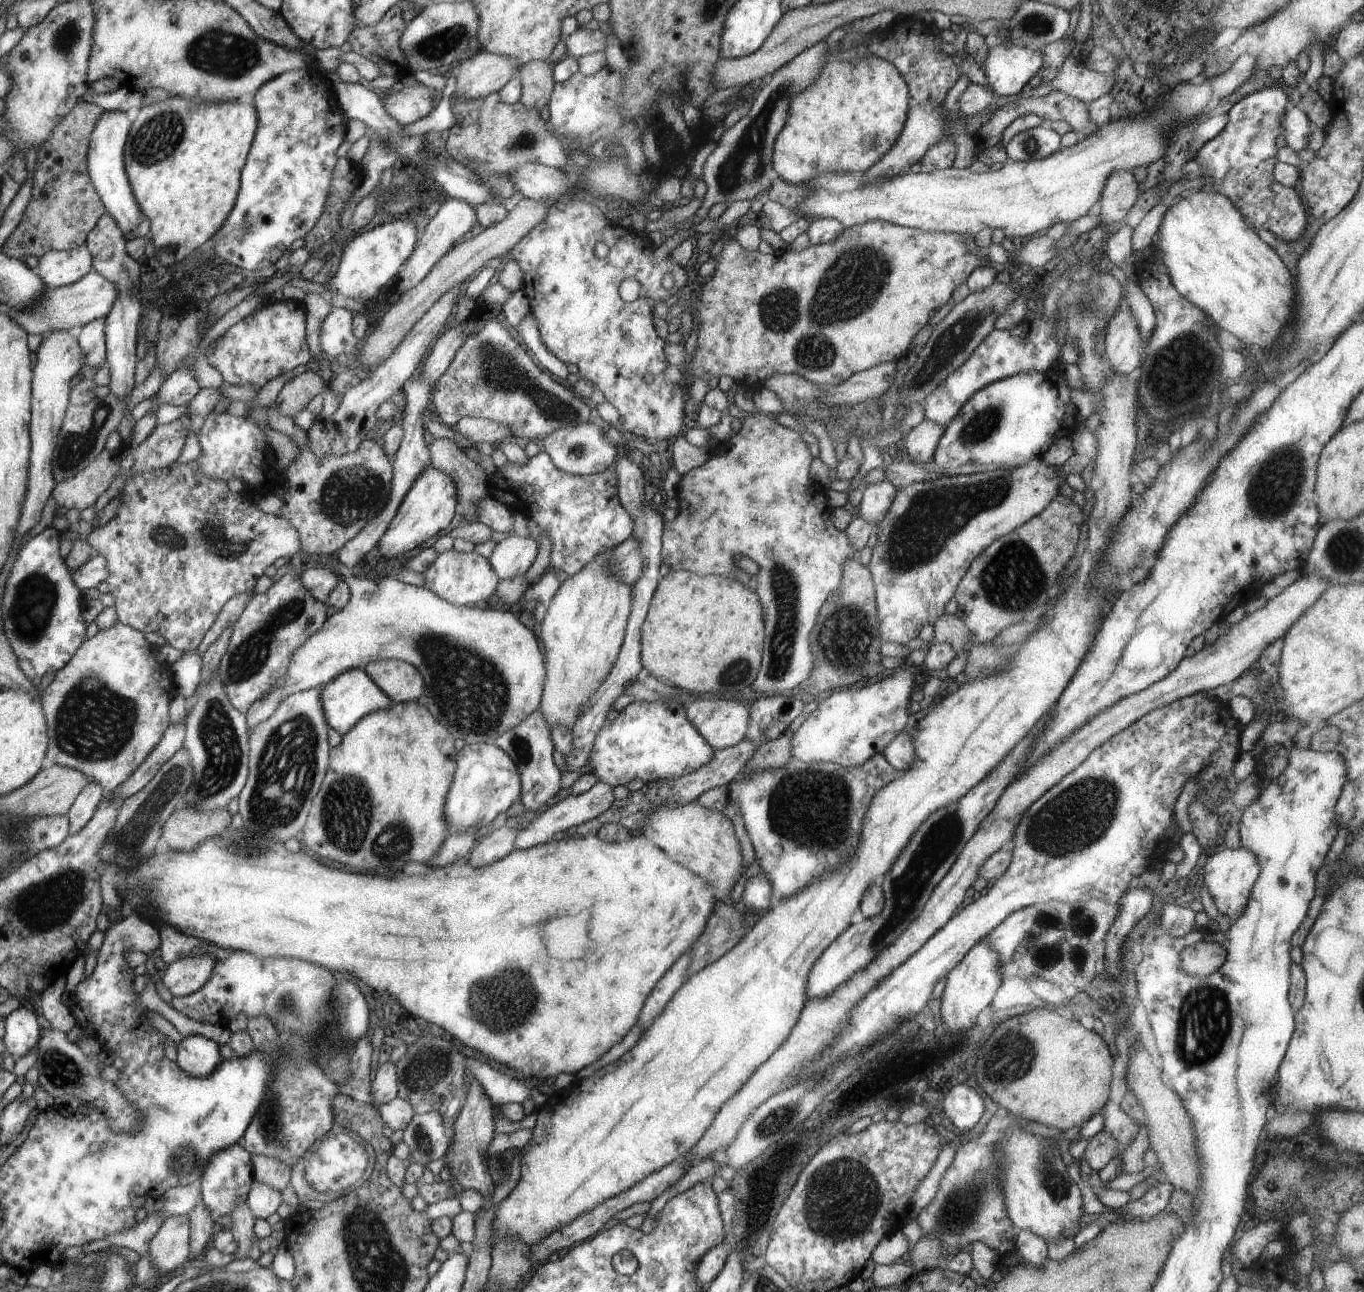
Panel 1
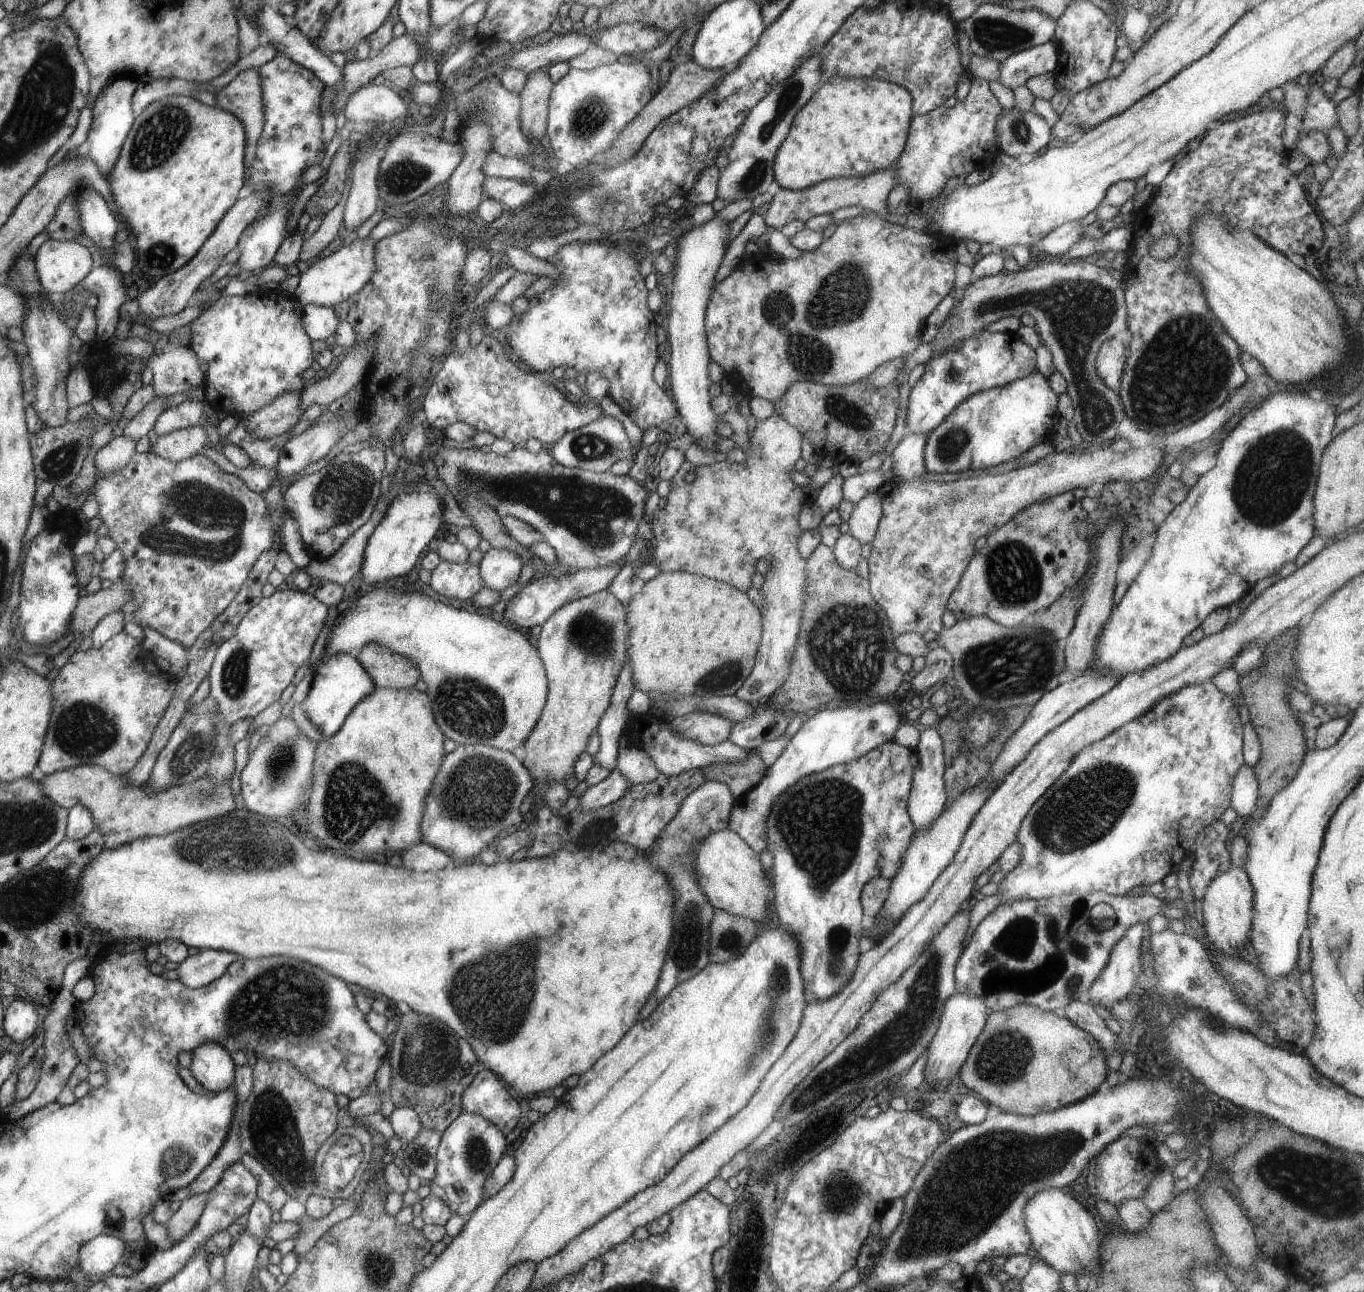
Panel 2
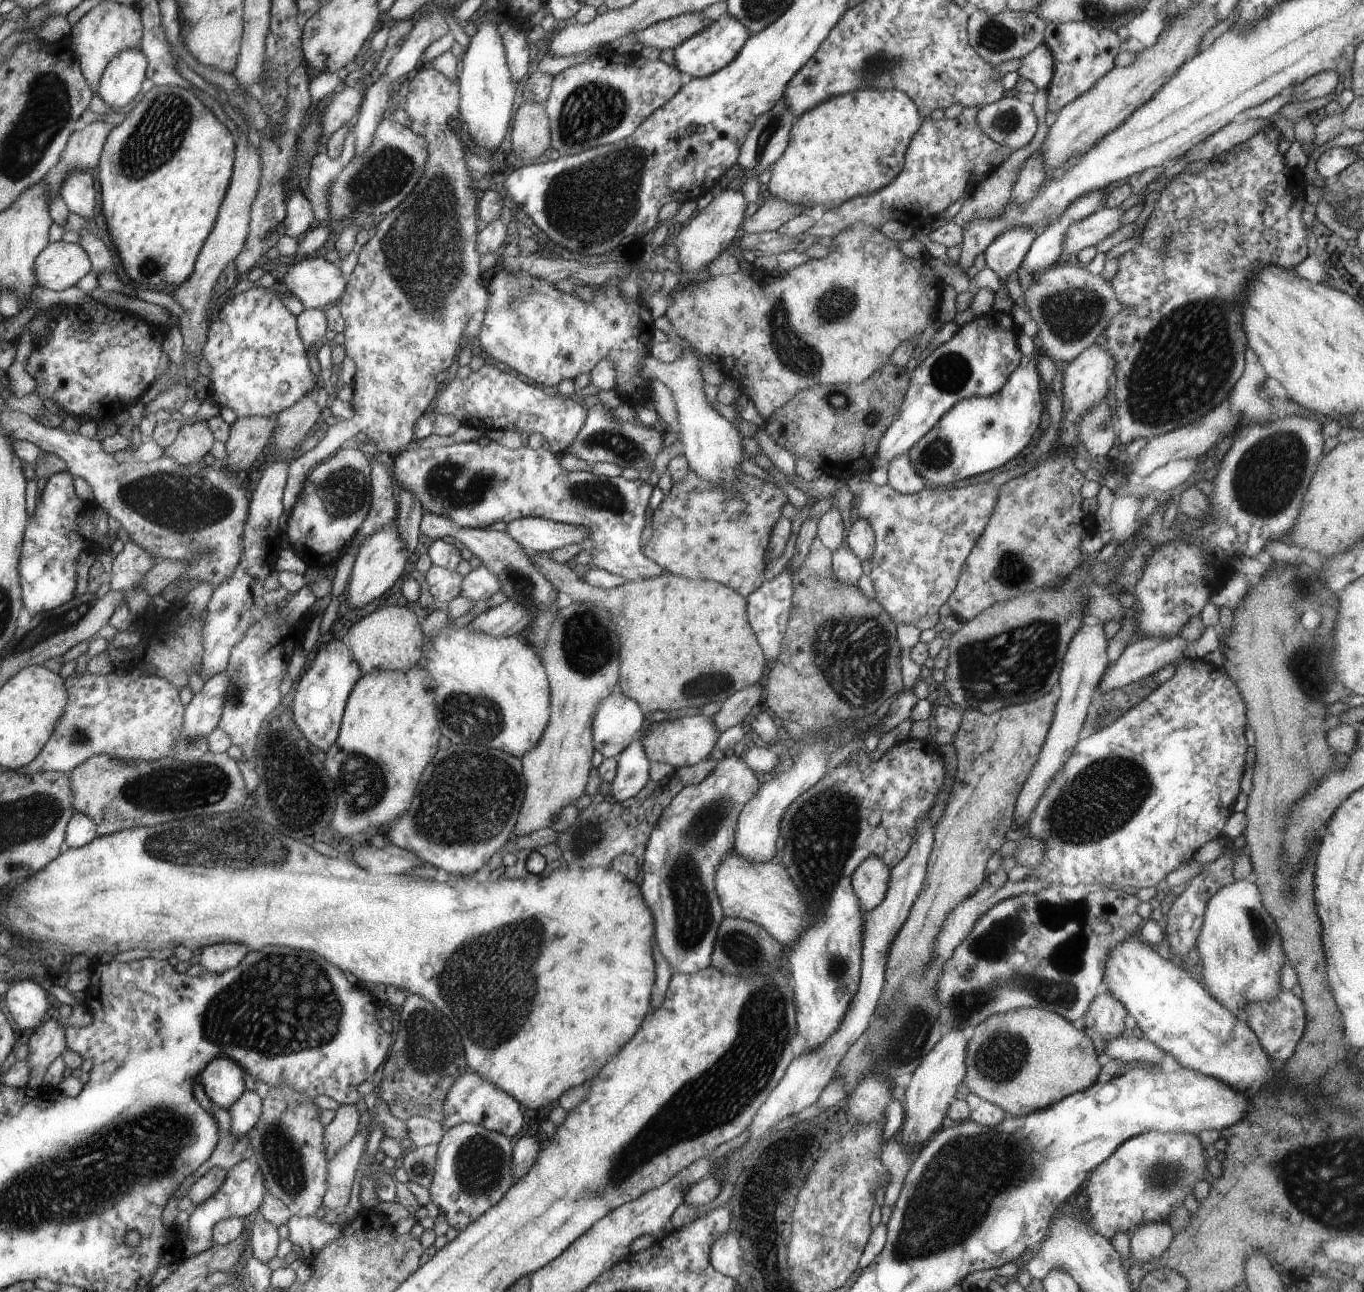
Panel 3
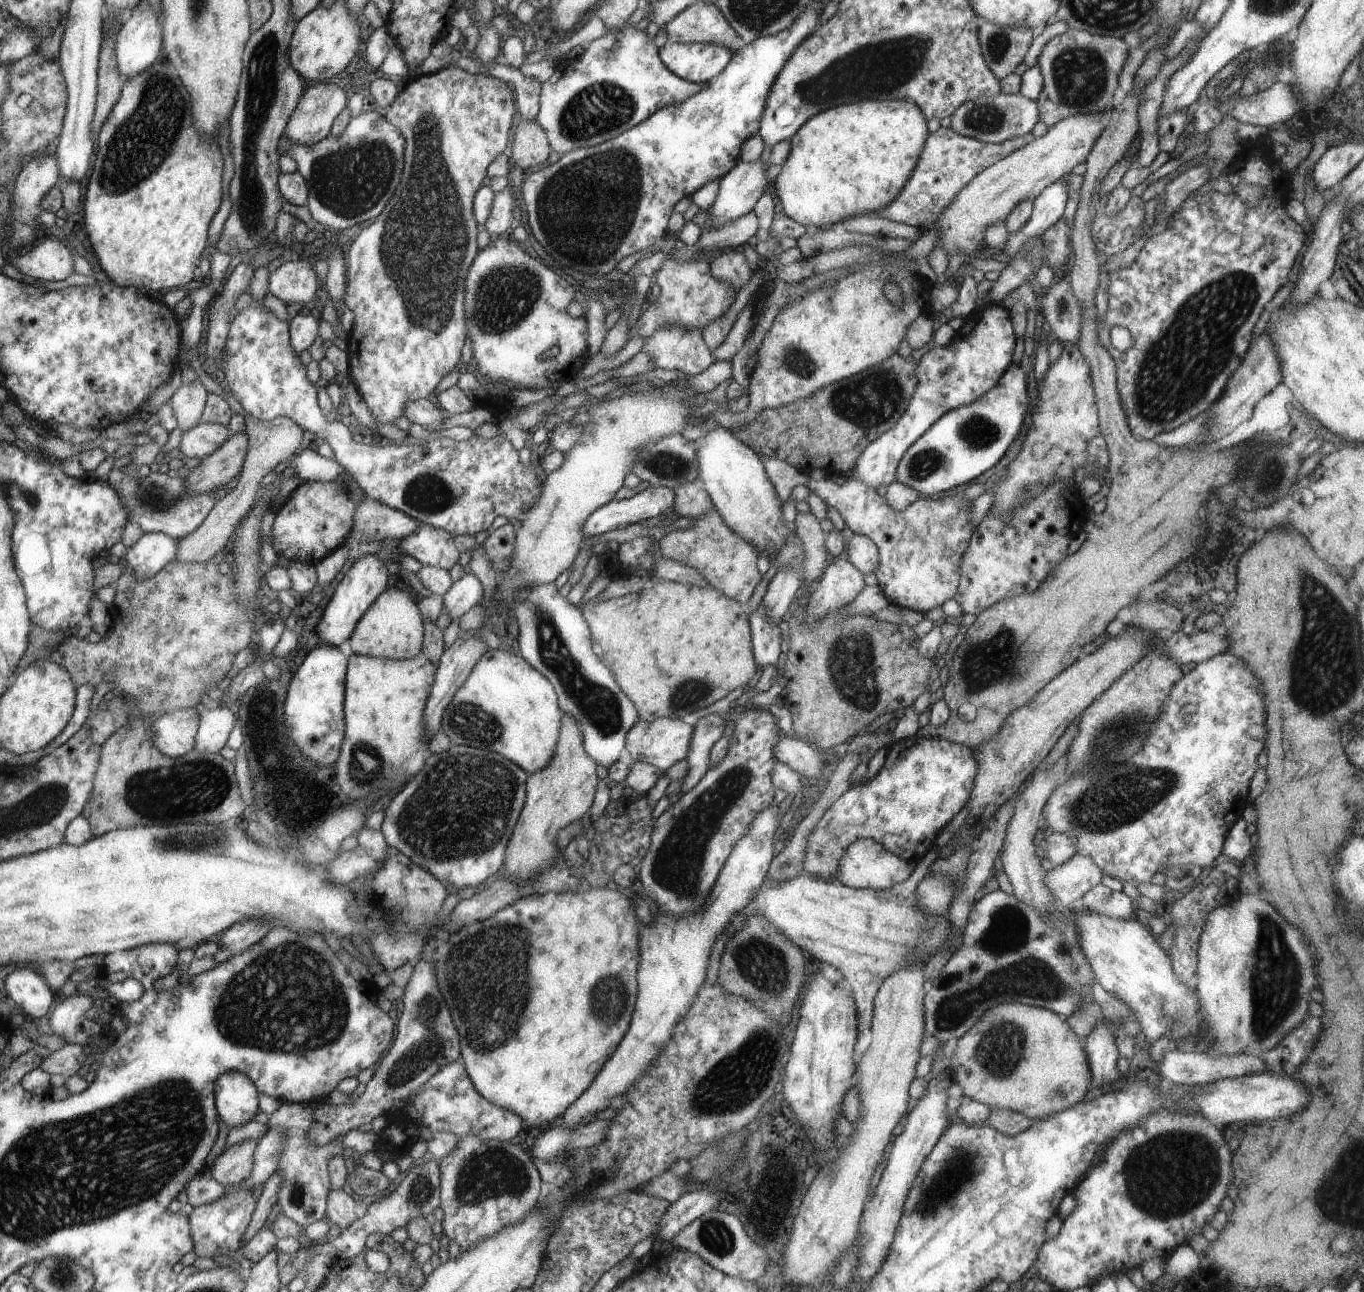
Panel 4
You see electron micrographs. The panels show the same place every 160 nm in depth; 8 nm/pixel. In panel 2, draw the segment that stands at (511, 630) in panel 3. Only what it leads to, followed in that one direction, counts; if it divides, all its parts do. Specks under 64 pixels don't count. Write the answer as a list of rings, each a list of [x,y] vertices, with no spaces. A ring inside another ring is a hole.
[[[614,564],[614,566],[596,566],[592,569],[580,569],[573,574],[562,574],[561,576],[542,576],[534,582],[529,582],[526,587],[522,588],[512,600],[508,601],[506,610],[501,614],[507,622],[514,622],[515,626],[522,626],[523,630],[529,632],[534,626],[544,624],[558,608],[562,608],[566,602],[578,600],[584,596],[605,590],[611,586],[614,578],[620,573],[625,564]]]

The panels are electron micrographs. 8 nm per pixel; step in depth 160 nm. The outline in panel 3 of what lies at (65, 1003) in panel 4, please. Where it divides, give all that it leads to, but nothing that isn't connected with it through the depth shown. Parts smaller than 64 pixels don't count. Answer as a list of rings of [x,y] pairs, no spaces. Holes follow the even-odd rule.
[[[55,1015],[43,1022],[42,1026],[32,1033],[28,1044],[29,1055],[26,1059],[33,1066],[28,1086],[38,1088],[42,1084],[42,1078],[44,1078],[48,1066],[68,1047],[66,1026],[58,1024],[57,1015]]]

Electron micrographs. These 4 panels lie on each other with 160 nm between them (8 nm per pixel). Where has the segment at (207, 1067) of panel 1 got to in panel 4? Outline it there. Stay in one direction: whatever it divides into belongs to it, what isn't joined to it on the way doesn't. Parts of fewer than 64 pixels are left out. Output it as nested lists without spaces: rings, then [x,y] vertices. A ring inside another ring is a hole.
[[[228,1070],[217,1081],[216,1108],[218,1118],[229,1130],[234,1126],[244,1126],[260,1110],[256,1084],[248,1075]]]

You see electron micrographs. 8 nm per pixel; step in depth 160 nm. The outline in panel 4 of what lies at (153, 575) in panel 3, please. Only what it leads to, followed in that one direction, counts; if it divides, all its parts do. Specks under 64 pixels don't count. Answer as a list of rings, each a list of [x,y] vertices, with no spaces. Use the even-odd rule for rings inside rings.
[[[246,416],[245,432],[251,439],[249,453],[246,454],[245,466],[238,478],[236,488],[230,494],[219,496],[217,505],[205,519],[204,524],[194,533],[190,534],[180,541],[180,549],[177,551],[177,557],[174,562],[206,562],[217,553],[228,550],[233,534],[237,526],[244,519],[252,504],[256,501],[258,494],[263,486],[262,478],[271,473],[274,468],[285,460],[289,460],[298,452],[303,442],[304,430],[300,424],[297,424],[292,418],[282,416],[275,420],[258,420],[252,416]]]

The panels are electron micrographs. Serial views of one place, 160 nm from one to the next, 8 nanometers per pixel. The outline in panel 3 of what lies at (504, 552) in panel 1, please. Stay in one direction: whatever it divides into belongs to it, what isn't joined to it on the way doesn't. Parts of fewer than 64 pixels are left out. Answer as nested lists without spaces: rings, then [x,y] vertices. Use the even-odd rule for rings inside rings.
[[[482,565],[475,570],[471,570],[464,577],[460,597],[467,598],[473,603],[480,602],[480,600],[487,601],[498,590],[500,590],[498,577]]]

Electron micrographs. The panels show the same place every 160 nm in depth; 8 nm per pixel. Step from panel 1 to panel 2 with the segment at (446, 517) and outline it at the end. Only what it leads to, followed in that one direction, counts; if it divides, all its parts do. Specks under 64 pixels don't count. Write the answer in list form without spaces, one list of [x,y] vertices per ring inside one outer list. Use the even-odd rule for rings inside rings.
[[[434,492],[398,494],[390,502],[384,520],[378,524],[378,528],[374,530],[374,534],[366,544],[364,560],[360,568],[364,582],[366,584],[390,583],[395,578],[408,575],[408,572],[418,564],[422,550],[430,544],[430,540],[438,532],[440,520],[442,520],[442,506]]]

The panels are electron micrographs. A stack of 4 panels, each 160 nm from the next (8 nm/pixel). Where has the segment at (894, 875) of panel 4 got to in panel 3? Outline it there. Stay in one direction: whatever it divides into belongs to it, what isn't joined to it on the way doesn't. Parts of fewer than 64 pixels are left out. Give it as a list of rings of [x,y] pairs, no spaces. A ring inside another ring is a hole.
[[[868,857],[854,870],[851,883],[864,911],[875,909],[884,900],[890,875],[891,868],[880,857]]]

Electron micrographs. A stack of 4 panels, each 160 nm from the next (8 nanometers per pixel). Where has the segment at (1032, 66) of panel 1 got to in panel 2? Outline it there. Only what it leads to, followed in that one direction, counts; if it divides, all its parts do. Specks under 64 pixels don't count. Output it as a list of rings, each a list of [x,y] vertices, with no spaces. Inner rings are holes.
[[[1053,41],[1008,56],[1000,62],[999,82],[1012,91],[1030,78],[1053,73],[1058,65],[1058,50]]]

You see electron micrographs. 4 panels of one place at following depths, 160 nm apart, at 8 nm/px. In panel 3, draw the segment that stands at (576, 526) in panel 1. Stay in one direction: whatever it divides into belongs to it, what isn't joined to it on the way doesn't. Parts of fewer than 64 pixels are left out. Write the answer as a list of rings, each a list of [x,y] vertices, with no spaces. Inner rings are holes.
[[[460,442],[448,447],[420,448],[414,445],[408,450],[393,457],[391,463],[394,479],[402,488],[412,490],[416,500],[422,506],[422,513],[432,512],[436,516],[450,518],[455,525],[465,529],[485,529],[494,522],[506,523],[518,518],[544,518],[557,523],[574,523],[590,527],[589,540],[575,546],[575,552],[594,550],[589,564],[598,569],[607,570],[626,581],[636,581],[657,577],[668,573],[652,559],[649,559],[640,548],[640,535],[648,521],[649,501],[654,488],[652,481],[626,480],[623,477],[606,477],[585,471],[564,470],[559,457],[546,448],[533,450],[520,447],[516,450],[500,446],[496,442]]]

